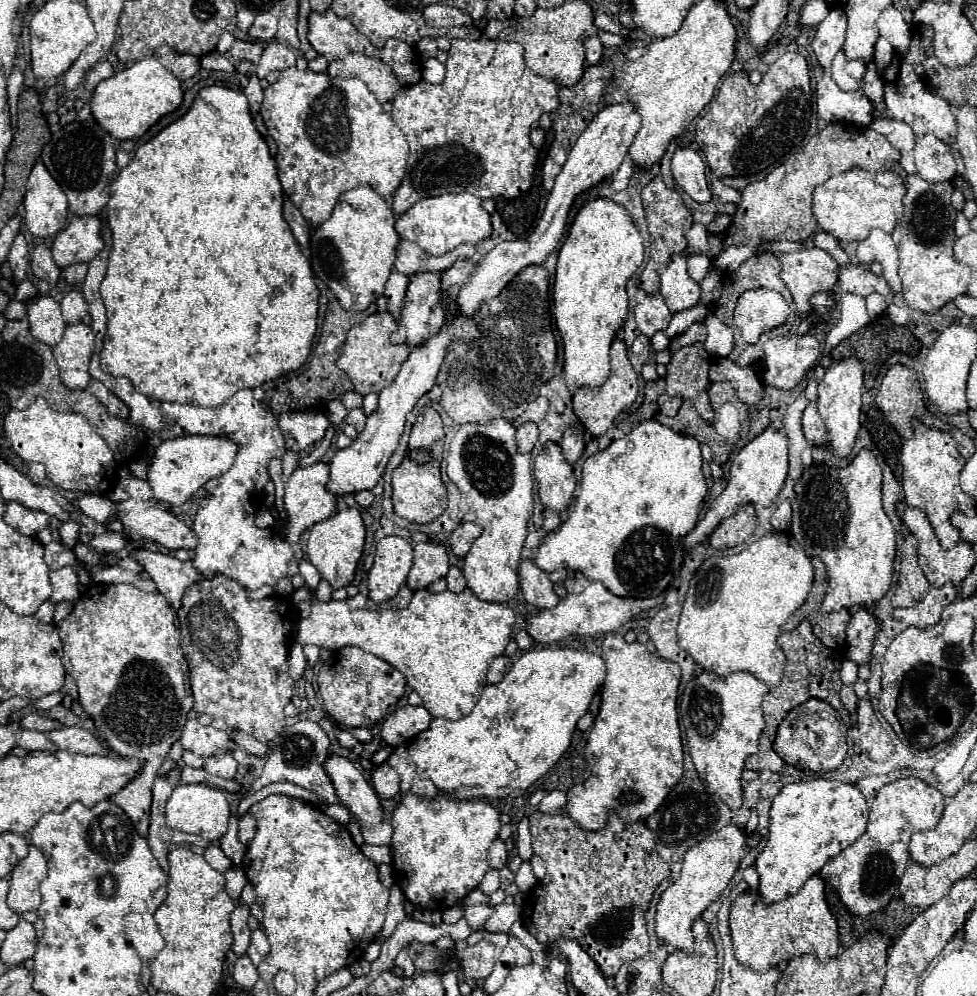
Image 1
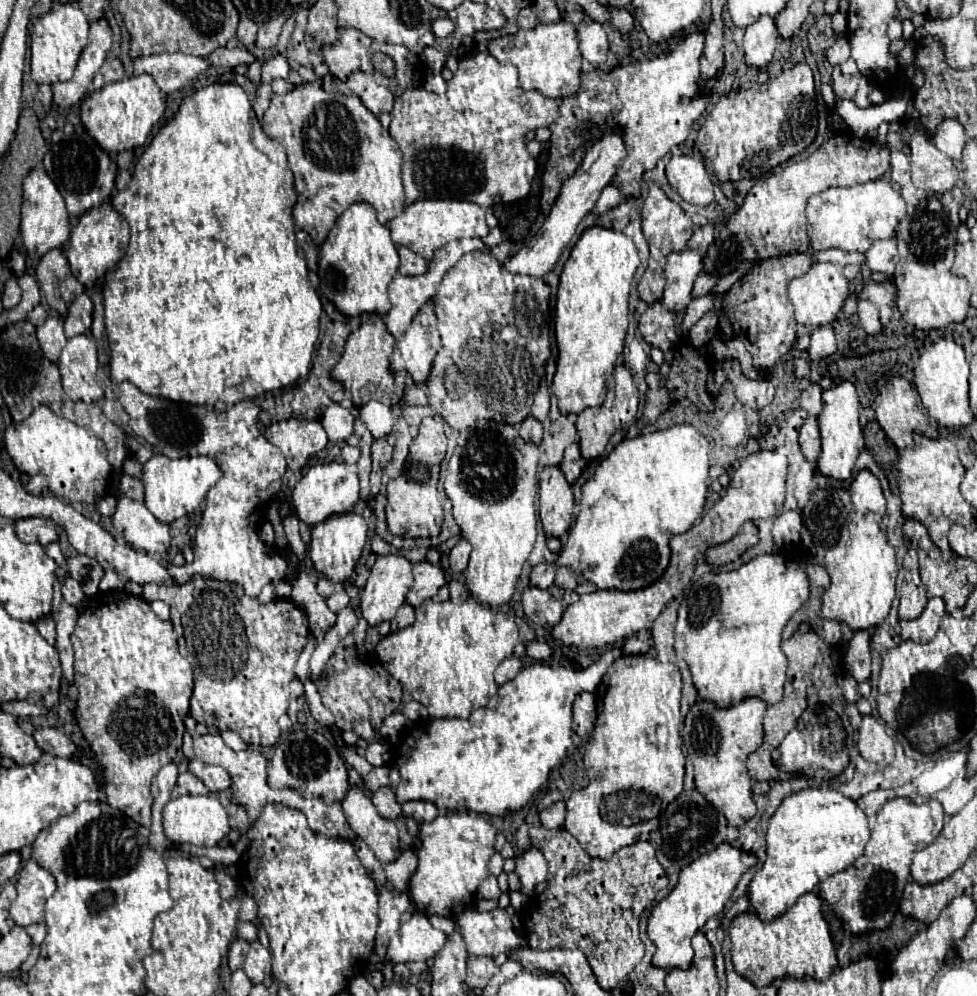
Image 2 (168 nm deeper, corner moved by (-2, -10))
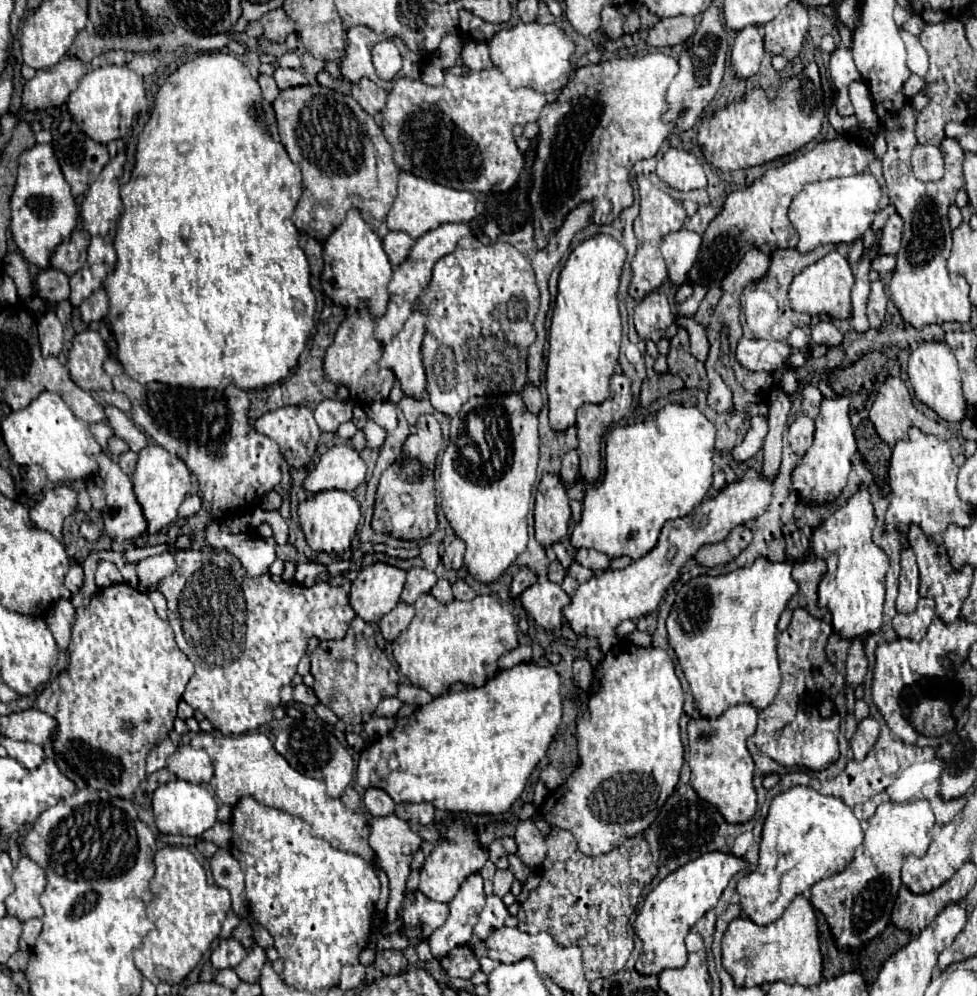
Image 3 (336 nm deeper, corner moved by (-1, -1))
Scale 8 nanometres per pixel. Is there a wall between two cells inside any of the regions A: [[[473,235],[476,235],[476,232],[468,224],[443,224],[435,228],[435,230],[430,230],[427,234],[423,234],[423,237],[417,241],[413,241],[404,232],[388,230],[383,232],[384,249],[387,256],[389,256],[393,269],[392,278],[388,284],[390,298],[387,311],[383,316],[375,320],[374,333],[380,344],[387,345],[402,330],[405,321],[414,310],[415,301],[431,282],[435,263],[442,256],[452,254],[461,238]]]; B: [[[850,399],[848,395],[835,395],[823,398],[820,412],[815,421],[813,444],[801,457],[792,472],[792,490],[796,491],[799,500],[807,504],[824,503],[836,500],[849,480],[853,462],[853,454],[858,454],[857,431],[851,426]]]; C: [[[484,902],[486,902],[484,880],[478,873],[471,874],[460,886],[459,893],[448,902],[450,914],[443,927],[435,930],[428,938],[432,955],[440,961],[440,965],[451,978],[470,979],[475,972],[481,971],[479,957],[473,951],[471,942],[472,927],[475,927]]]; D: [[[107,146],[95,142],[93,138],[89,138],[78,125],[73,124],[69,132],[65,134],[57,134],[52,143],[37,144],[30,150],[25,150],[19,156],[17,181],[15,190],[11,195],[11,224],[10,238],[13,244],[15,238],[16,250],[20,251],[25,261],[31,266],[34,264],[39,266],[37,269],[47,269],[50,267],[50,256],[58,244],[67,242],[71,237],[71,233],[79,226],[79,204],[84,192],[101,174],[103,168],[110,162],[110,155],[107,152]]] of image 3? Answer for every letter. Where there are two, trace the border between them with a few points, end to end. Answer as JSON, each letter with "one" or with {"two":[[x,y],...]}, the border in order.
{"A":{"two":[[415,241],[407,257],[393,268]]},"B":"one","C":{"two":[[470,943],[467,942],[455,947],[440,961]]},"D":{"two":[[52,143],[53,153],[60,172],[69,186],[70,193],[78,200]]}}

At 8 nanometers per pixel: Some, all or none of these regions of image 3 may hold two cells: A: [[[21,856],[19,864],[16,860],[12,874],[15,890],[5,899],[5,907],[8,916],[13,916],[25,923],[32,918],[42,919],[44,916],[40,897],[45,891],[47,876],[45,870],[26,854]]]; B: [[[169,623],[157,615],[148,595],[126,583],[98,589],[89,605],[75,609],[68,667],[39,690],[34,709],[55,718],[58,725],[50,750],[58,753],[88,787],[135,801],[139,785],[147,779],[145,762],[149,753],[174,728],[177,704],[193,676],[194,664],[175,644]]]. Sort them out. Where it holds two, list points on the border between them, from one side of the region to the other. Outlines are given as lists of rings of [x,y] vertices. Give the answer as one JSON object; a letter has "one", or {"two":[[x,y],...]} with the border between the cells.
{"A":"one","B":"one"}

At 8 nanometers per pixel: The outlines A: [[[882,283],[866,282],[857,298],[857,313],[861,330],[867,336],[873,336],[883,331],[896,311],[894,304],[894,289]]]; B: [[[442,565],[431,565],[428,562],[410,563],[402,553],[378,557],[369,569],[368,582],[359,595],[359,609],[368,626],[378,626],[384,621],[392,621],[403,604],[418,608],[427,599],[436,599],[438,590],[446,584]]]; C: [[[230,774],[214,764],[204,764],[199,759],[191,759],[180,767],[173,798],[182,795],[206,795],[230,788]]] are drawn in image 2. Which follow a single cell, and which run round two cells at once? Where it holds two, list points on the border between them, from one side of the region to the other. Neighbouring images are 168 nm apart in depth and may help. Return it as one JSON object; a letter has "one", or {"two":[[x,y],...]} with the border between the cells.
{"A":{"two":[[858,298],[865,298],[871,302],[877,309],[879,323],[883,327]]},"B":{"two":[[413,565],[411,567],[412,583],[405,595],[405,603]]},"C":{"two":[[185,765],[197,778],[209,792]]}}

